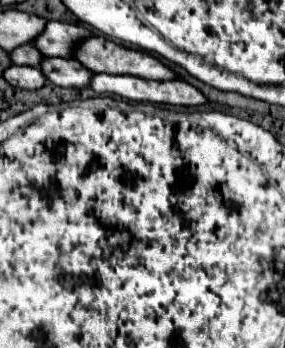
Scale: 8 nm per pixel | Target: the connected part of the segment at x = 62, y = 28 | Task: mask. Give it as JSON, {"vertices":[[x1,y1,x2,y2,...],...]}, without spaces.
{"vertices":[[51,20,51,22,47,22,47,28,43,30,43,34,33,42,33,46,39,48,39,52,43,52,43,56,73,58,71,56,71,52,75,52,73,44,79,40,85,40,87,36,93,36,93,32,83,26]]}

